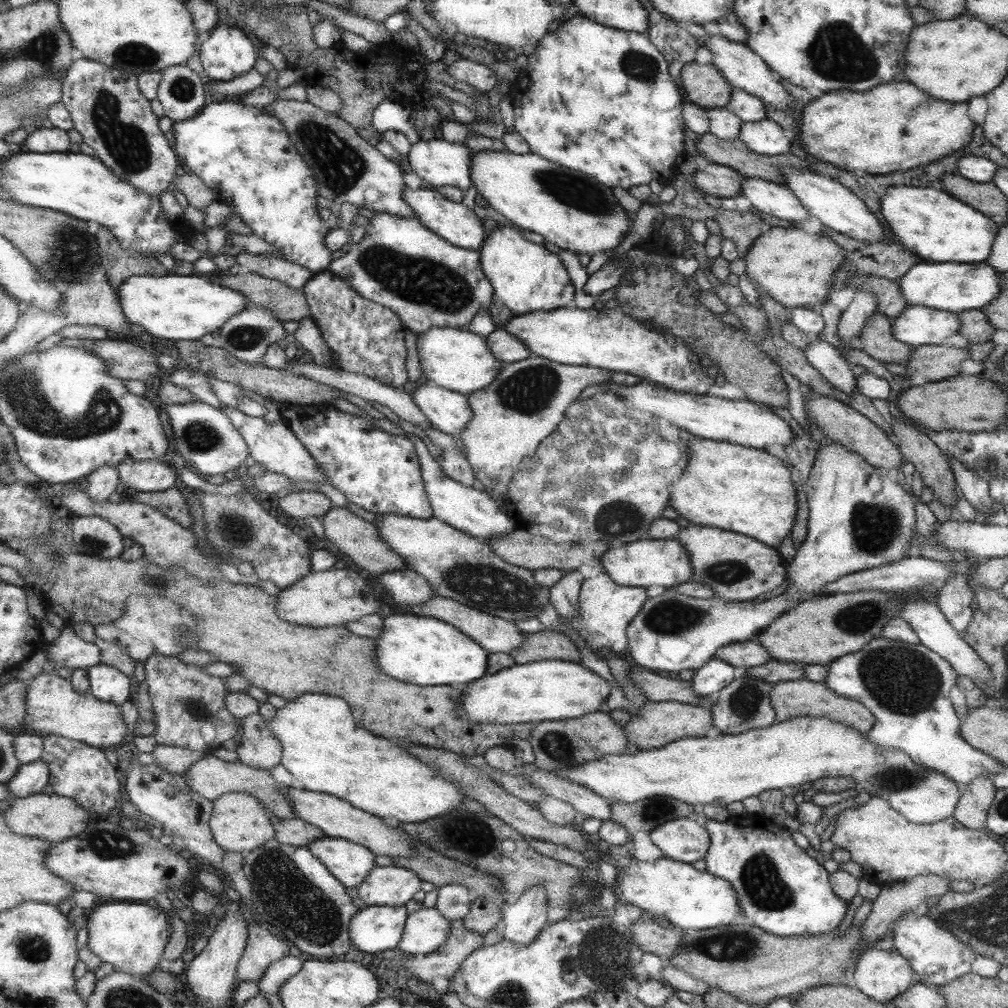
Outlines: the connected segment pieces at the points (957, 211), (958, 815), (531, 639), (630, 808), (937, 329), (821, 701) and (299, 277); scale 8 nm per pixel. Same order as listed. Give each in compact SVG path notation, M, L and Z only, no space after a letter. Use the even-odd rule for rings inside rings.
M935 185L895 186L880 197L881 222L893 239L912 255L927 262L986 262L999 226L976 208L952 198Z
M983 775L960 786L960 798L952 817L969 830L985 829L985 819L995 794L993 781Z
M541 628L537 632L525 632L523 635L524 642L521 646L509 652L515 665L549 659L580 662L579 651L568 636L562 632Z
M669 796L647 797L634 803L610 803L610 819L621 823L631 836L637 830L649 834L674 818L694 816L696 809Z
M908 305L891 320L891 333L910 347L940 345L945 338L957 334L960 319L956 313Z
M807 679L773 684L769 692L769 705L775 709L775 722L793 717L823 717L849 725L861 734L875 724L875 717L861 703L833 693L822 682L810 682Z
M241 251L233 257L242 271L260 274L263 278L277 279L293 290L301 289L313 275L307 268L273 255L252 255Z

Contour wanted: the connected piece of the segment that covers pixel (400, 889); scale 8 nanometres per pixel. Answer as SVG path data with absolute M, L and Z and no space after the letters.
M375 866L357 893L364 906L404 906L419 891L419 884L421 878L404 867Z

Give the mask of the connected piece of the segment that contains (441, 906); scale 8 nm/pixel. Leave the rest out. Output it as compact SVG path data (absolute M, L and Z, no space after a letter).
M447 884L437 889L435 908L448 921L462 920L469 911L468 890L459 884Z

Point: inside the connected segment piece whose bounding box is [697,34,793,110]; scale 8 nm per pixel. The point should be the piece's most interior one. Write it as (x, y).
(742, 68)

